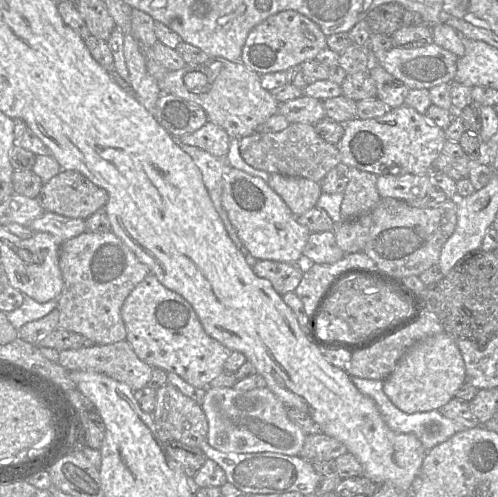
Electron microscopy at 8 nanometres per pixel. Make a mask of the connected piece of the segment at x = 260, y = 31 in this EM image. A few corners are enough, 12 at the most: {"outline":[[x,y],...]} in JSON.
{"outline":[[296,11],[249,32],[240,61],[258,75],[314,60],[327,36]]}

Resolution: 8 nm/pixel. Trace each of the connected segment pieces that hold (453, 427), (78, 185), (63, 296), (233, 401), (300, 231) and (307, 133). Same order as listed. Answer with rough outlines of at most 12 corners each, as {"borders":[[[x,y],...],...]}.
{"borders":[[[350,377],[374,400],[392,431],[414,434],[426,451],[474,419],[449,419],[439,410],[413,414],[399,410],[384,393],[384,381]],[[64,170],[35,199],[45,212],[86,220],[108,193]],[[112,231],[60,246],[59,327],[126,340],[121,307],[150,274]],[[207,387],[207,443],[297,456],[307,436],[268,387]],[[229,167],[222,205],[257,260],[297,263],[311,232]],[[309,123],[241,138],[255,169],[320,183],[338,145]]]}

